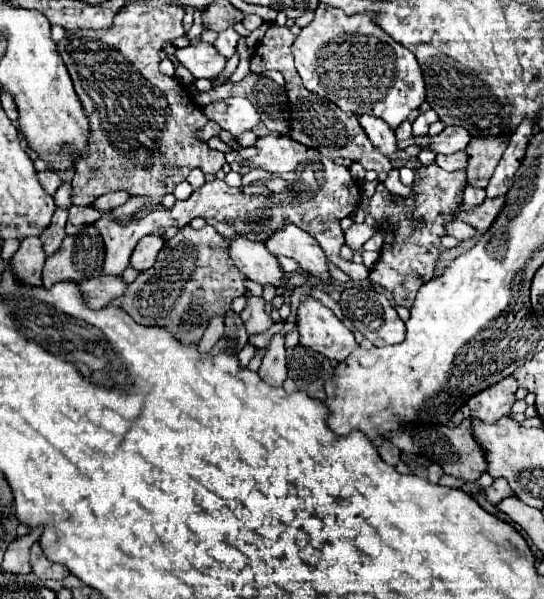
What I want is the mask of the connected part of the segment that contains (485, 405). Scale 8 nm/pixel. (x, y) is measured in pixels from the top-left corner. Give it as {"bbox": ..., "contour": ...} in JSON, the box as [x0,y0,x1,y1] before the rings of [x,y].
{"bbox":[452,376,518,426],"contour":[[[514,376],[504,378],[502,382],[490,386],[490,390],[484,390],[482,394],[476,394],[454,414],[452,422],[458,426],[464,418],[476,418],[486,424],[498,422],[502,416],[510,414],[514,404],[514,394],[518,390],[518,382],[514,382]]]}

